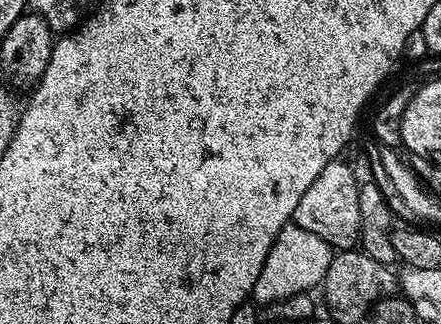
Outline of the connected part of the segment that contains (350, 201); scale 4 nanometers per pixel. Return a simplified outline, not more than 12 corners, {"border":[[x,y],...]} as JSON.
{"border":[[342,158],[301,193],[293,221],[332,249],[359,243],[361,179]]}

